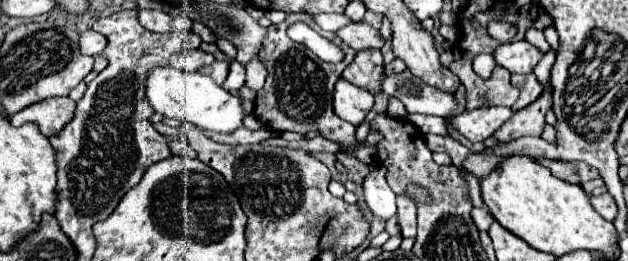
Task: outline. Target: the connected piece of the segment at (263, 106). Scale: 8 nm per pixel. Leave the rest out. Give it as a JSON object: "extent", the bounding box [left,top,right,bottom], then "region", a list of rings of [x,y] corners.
{"extent":[254,19,356,147],"region":[[[286,19],[280,25],[270,25],[268,35],[262,43],[262,49],[258,53],[260,61],[264,63],[268,77],[264,87],[258,91],[256,101],[254,101],[254,115],[272,131],[284,133],[284,131],[298,131],[298,133],[310,133],[310,131],[320,131],[326,139],[342,143],[342,147],[350,147],[356,141],[354,131],[356,127],[352,123],[342,121],[334,109],[332,109],[332,93],[334,93],[334,83],[338,81],[340,73],[344,67],[352,61],[354,49],[346,47],[346,43],[340,43],[342,51],[346,53],[344,59],[336,65],[326,63],[318,59],[310,49],[304,45],[292,41],[286,31],[292,23]]]}

